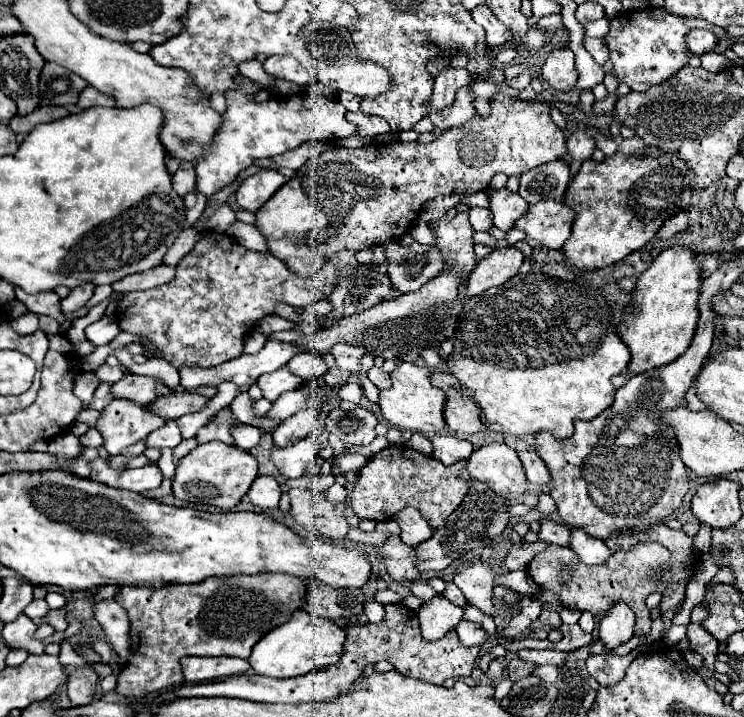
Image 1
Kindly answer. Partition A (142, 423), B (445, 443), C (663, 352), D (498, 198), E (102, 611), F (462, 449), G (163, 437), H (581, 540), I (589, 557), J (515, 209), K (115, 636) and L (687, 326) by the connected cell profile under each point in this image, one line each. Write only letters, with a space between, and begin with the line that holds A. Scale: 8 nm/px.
A
B F
C L
D J
E K
G
H I

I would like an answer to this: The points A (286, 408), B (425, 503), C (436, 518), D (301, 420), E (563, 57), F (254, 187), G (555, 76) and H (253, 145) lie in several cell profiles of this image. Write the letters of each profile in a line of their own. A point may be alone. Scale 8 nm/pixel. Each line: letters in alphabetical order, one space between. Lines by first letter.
A
B C
D
E G
F
H

